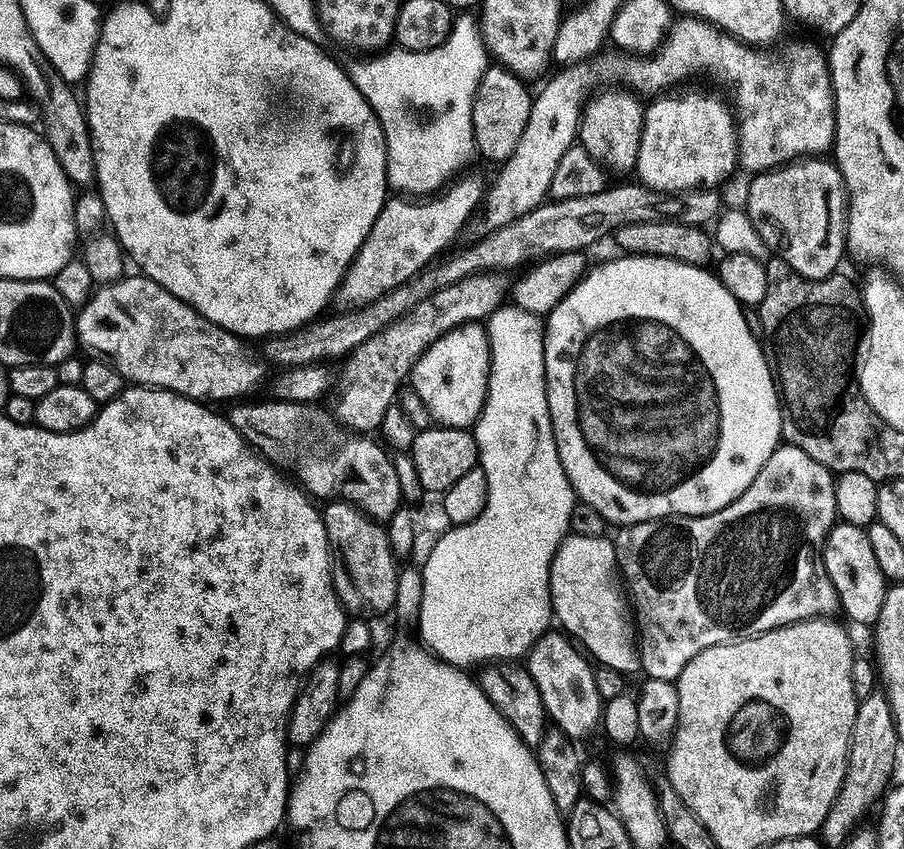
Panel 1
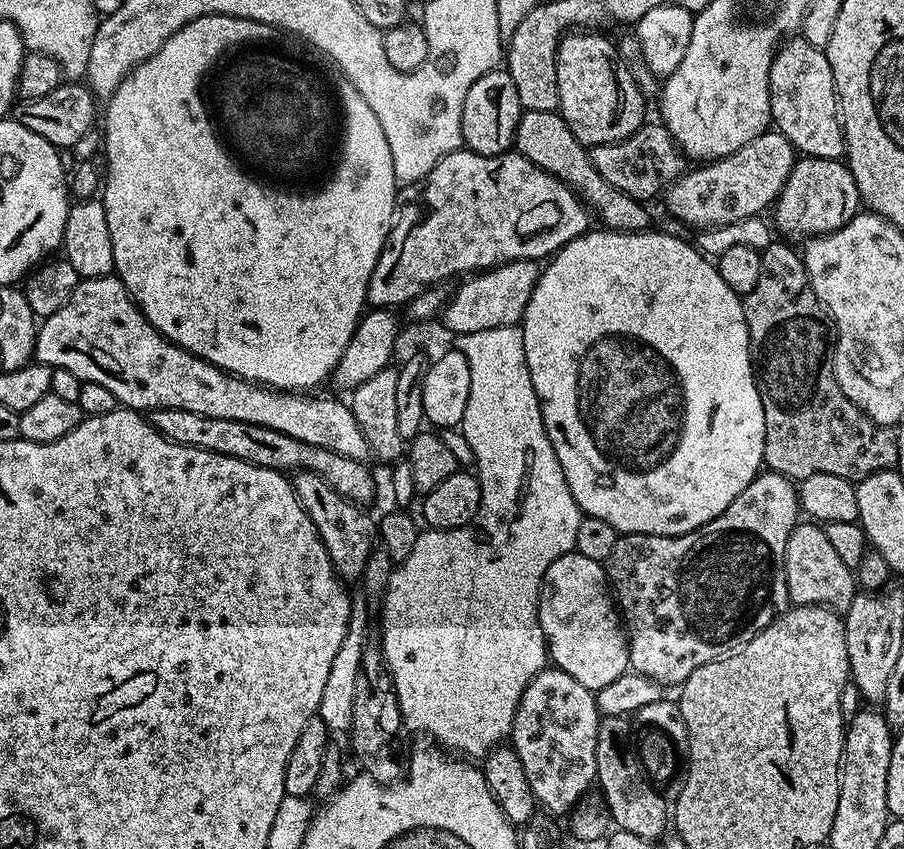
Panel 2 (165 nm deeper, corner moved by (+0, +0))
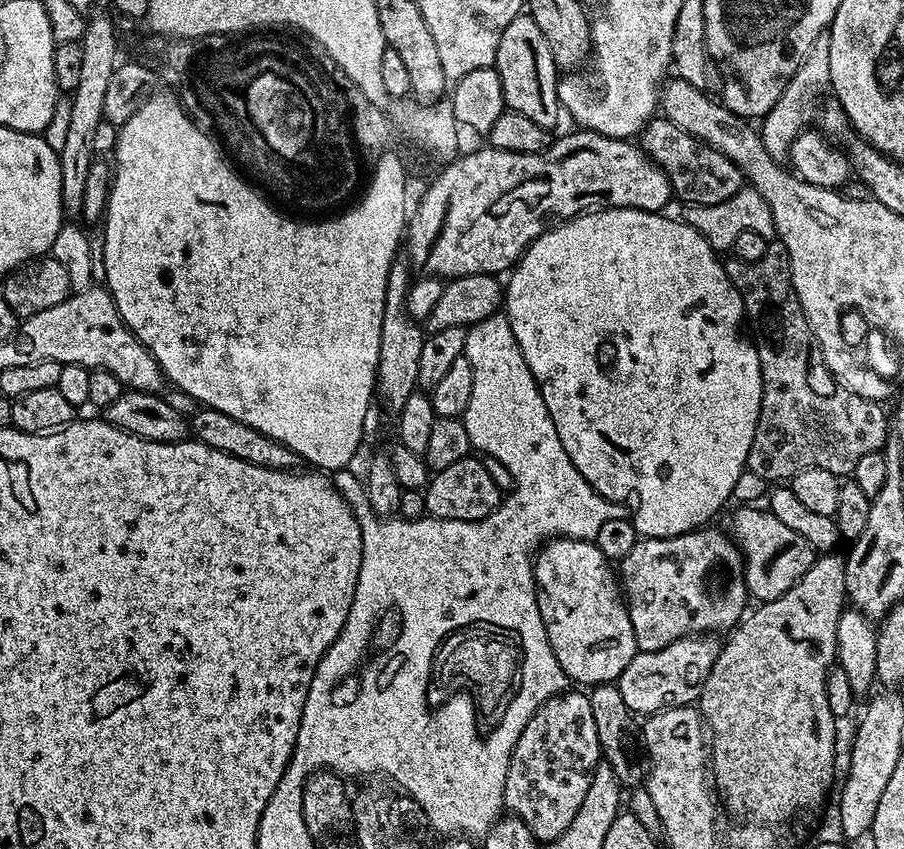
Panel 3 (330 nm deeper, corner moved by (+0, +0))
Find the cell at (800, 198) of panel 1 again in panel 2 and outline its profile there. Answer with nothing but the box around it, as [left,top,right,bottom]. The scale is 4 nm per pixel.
[774,156,861,238]

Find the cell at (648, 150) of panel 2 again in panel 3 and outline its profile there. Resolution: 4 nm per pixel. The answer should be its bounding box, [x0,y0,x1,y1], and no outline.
[638,118,746,205]

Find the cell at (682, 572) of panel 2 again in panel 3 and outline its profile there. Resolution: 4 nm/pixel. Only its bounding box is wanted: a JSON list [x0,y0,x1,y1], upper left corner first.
[618,526,750,651]

